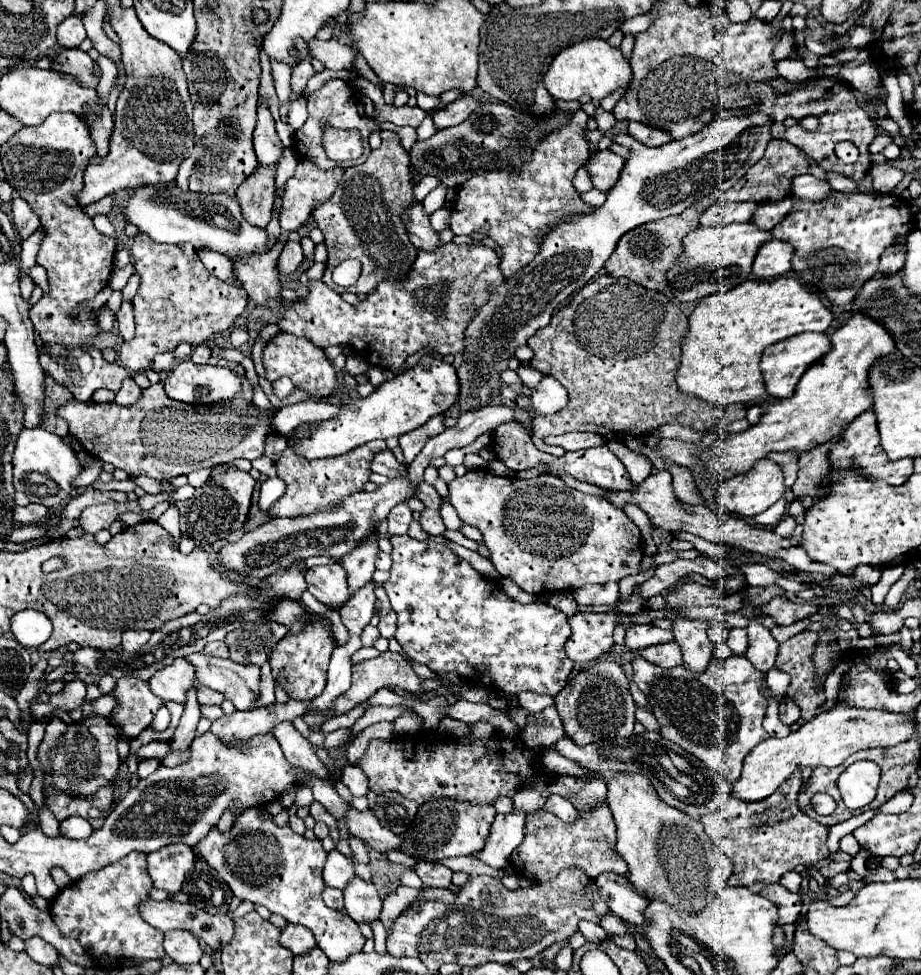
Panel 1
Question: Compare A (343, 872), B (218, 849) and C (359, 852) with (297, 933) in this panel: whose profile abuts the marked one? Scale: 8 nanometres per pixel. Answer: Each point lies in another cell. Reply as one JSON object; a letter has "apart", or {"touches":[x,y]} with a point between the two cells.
{"A":"apart","B":{"touches":[307,928]},"C":"apart"}

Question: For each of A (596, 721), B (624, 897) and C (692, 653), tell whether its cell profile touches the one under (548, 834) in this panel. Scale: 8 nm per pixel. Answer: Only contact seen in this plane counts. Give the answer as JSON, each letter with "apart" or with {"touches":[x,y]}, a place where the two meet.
{"A":"apart","B":{"touches":[611,872]},"C":"apart"}

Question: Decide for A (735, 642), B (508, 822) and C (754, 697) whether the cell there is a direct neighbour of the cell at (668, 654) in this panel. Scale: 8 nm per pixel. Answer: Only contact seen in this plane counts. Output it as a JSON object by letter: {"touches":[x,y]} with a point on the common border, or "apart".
{"A":"apart","B":"apart","C":{"touches":[658,664]}}

